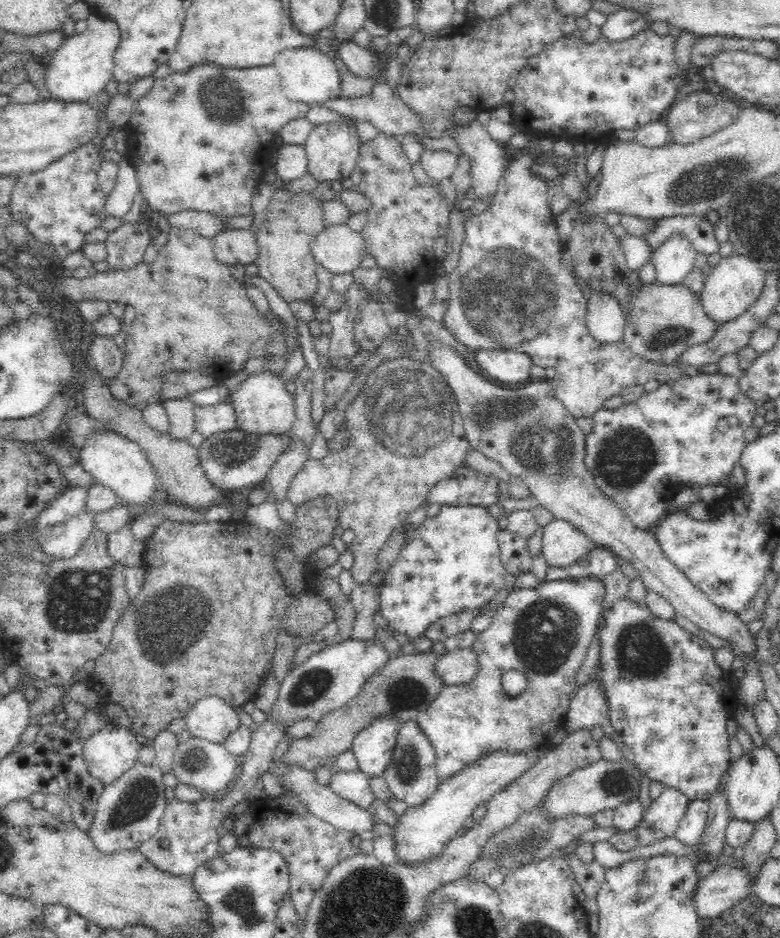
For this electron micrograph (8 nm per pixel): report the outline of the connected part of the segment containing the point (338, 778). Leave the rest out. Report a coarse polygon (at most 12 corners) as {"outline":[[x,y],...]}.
{"outline":[[334,770],[334,794],[368,809],[374,798],[369,776]]}

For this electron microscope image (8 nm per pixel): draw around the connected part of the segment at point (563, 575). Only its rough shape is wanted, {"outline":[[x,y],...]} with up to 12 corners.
{"outline":[[602,545],[570,566],[547,566],[546,581],[603,580],[619,569]]}

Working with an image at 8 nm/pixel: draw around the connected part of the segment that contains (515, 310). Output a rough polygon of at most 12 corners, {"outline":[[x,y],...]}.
{"outline":[[509,159],[465,222],[443,327],[522,351],[577,419],[688,378],[602,344],[551,182]]}

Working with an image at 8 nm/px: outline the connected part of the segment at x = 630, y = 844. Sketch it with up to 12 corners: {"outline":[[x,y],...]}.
{"outline":[[665,788],[608,842],[622,852],[674,836],[690,802]]}

